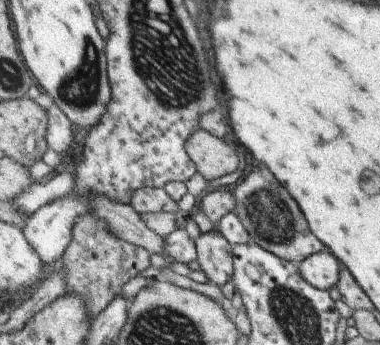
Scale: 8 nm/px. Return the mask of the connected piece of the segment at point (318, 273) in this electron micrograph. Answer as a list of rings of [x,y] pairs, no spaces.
[[[328,248],[312,254],[298,265],[298,268],[309,284],[321,290],[336,287],[341,280],[341,262]]]

